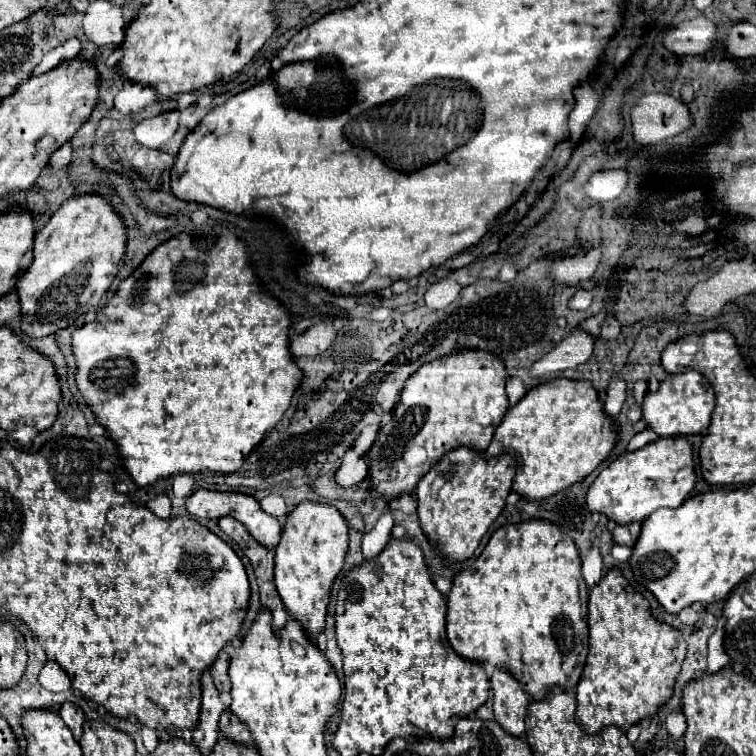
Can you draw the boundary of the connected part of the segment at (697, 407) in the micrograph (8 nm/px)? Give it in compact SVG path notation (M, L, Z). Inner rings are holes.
M685 372L677 376L667 376L661 382L661 388L655 394L645 394L641 410L647 428L653 430L657 436L689 436L689 434L703 434L707 430L711 412L715 404L715 392L709 388L709 382L699 372Z

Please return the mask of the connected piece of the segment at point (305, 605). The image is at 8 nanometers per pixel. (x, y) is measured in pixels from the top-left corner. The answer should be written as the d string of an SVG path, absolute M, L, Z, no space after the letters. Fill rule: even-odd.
M301 502L283 526L283 536L275 548L275 586L293 620L301 622L307 638L317 644L317 636L325 628L331 586L345 564L347 554L347 522L333 506L319 502Z

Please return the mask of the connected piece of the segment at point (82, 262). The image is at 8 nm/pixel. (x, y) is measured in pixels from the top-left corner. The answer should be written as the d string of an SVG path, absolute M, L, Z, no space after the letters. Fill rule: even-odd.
M95 194L69 198L49 218L49 222L39 230L39 234L35 234L33 262L15 284L21 304L21 332L29 338L43 338L55 334L61 328L67 328L77 320L77 316L81 316L89 308L95 308L119 272L119 264L125 256L125 242L127 230L109 200Z

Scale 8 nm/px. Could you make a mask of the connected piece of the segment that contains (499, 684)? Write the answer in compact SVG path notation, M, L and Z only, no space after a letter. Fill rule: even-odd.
M495 668L491 688L493 688L495 722L505 732L513 736L523 736L529 696L523 692L521 684L517 684L513 676L509 676L509 672L501 672L501 668Z

